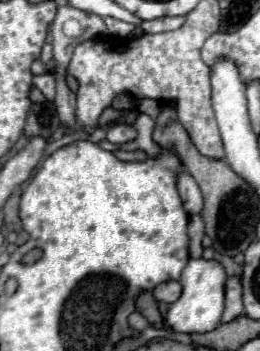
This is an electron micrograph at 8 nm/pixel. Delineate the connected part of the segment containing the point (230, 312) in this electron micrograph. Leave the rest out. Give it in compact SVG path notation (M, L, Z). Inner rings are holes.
M232 277L226 281L226 307L222 313L222 323L228 323L244 313L242 307L242 285L238 277Z

